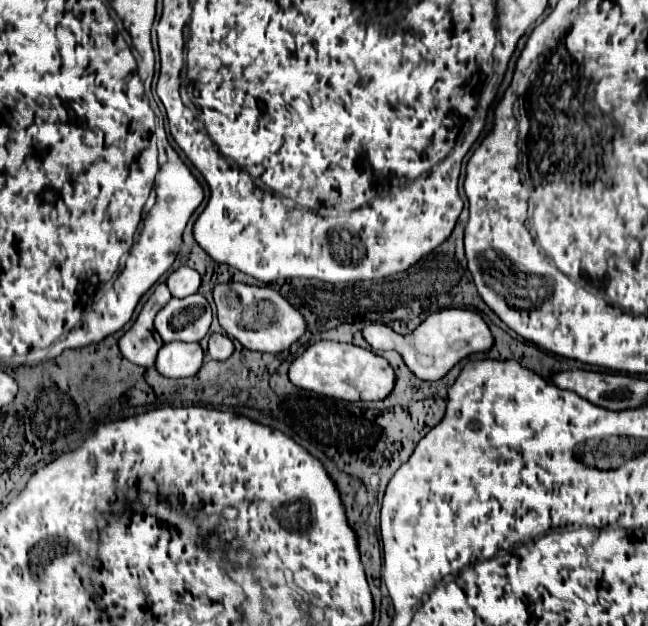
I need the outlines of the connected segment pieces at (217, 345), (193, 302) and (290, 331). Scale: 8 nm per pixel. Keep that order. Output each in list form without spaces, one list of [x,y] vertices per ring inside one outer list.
[[[212,334],[208,340],[208,356],[212,360],[226,360],[234,352],[234,344],[224,334]]]
[[[200,294],[188,298],[172,298],[156,314],[156,332],[164,342],[182,340],[182,342],[200,342],[210,328],[212,312],[208,302]]]
[[[218,284],[214,288],[214,302],[218,312],[218,322],[228,336],[238,340],[246,350],[256,352],[282,352],[296,342],[304,330],[304,318],[296,312],[286,298],[276,290],[266,286],[248,286],[248,284]]]

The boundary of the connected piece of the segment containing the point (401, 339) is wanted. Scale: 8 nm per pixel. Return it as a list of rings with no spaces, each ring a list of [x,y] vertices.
[[[444,308],[436,314],[430,314],[412,334],[400,336],[392,332],[384,324],[368,324],[362,330],[364,340],[372,346],[376,352],[386,350],[398,350],[404,356],[406,366],[422,380],[440,380],[444,374],[452,370],[456,362],[466,358],[468,354],[486,352],[492,346],[492,334],[482,320],[482,316],[468,308]]]

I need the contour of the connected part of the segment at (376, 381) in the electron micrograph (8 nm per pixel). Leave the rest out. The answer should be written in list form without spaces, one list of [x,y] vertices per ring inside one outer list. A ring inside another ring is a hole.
[[[320,340],[310,344],[288,368],[288,378],[294,386],[318,392],[324,396],[356,402],[356,400],[384,400],[394,386],[394,370],[386,358],[372,354],[354,344],[340,344]]]

